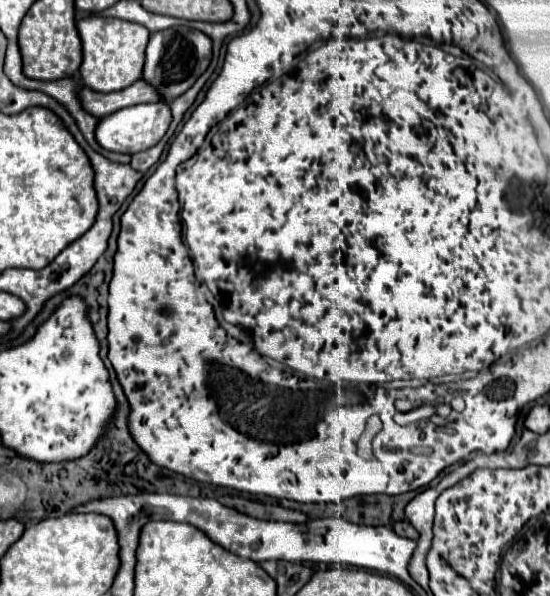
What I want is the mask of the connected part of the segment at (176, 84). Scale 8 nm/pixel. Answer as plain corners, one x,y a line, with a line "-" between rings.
171,27
159,33
151,33
143,79
151,83
163,95
165,101
173,101
205,73
209,63
211,63
211,39
205,33
189,27

